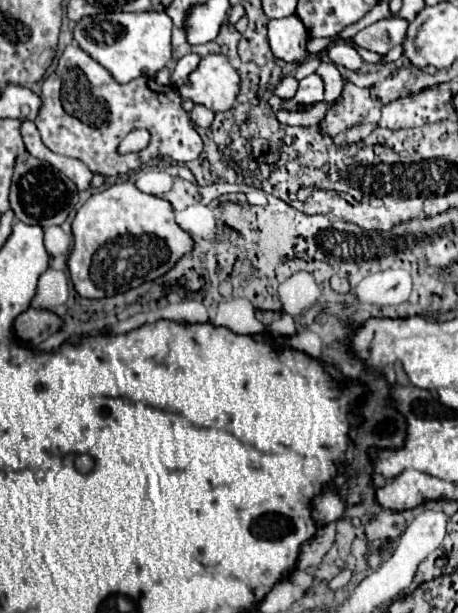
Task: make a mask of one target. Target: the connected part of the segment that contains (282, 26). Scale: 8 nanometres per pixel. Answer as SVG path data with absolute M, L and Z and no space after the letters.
M286 16L280 20L270 20L268 24L268 40L270 48L276 58L302 66L308 60L308 50L306 50L306 28L298 16Z

